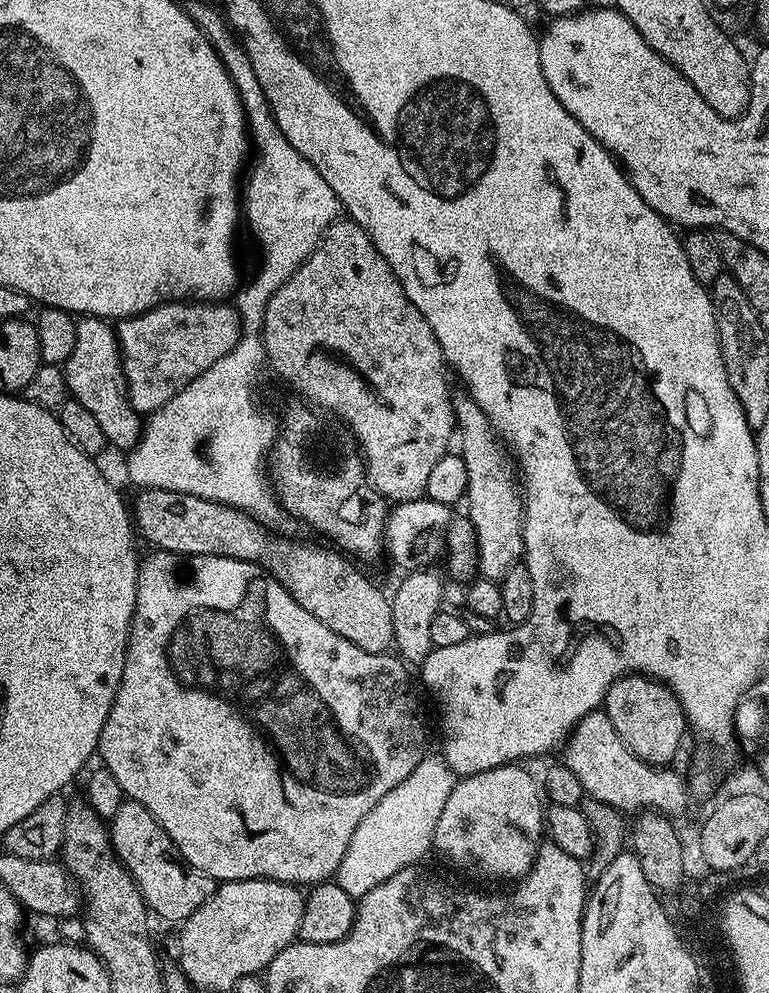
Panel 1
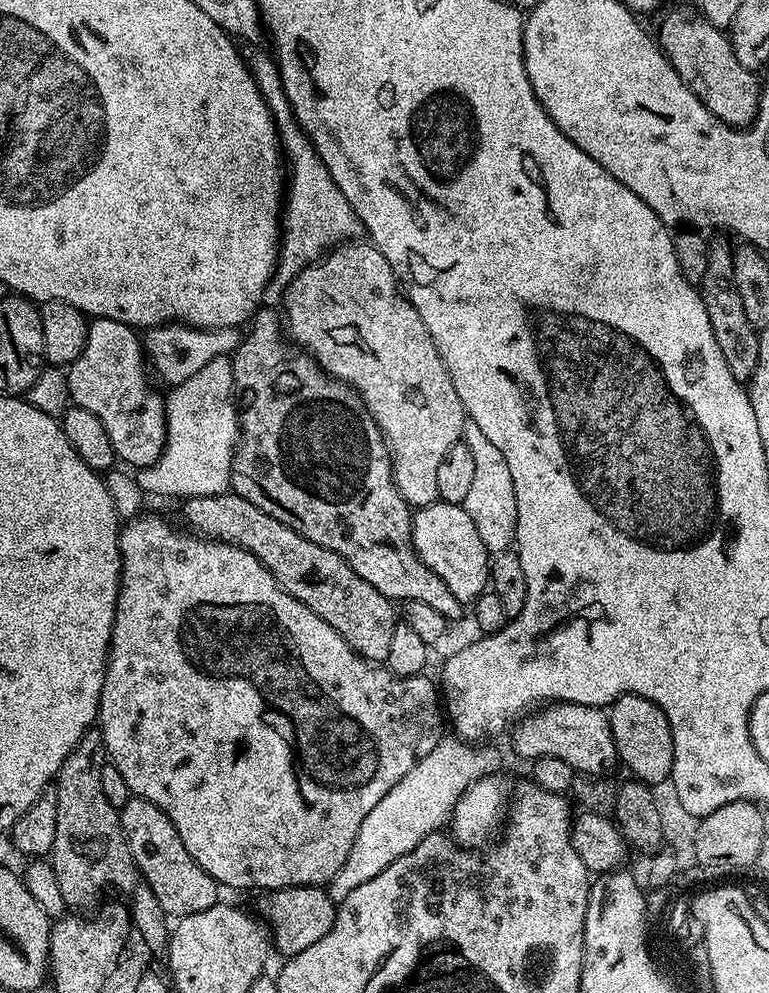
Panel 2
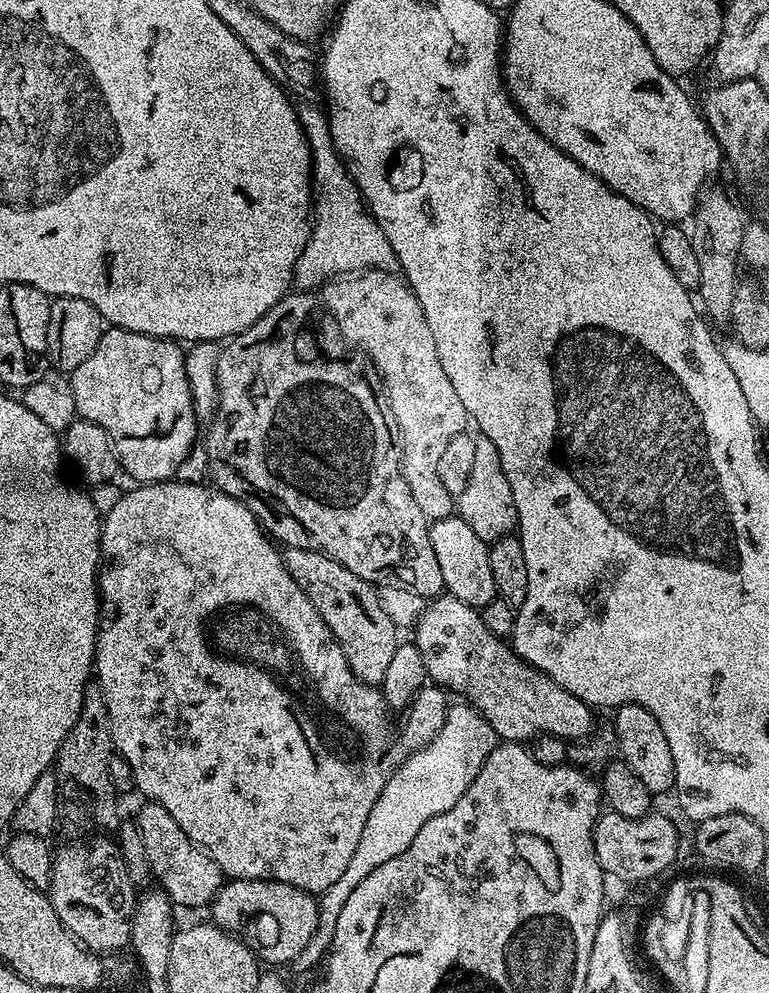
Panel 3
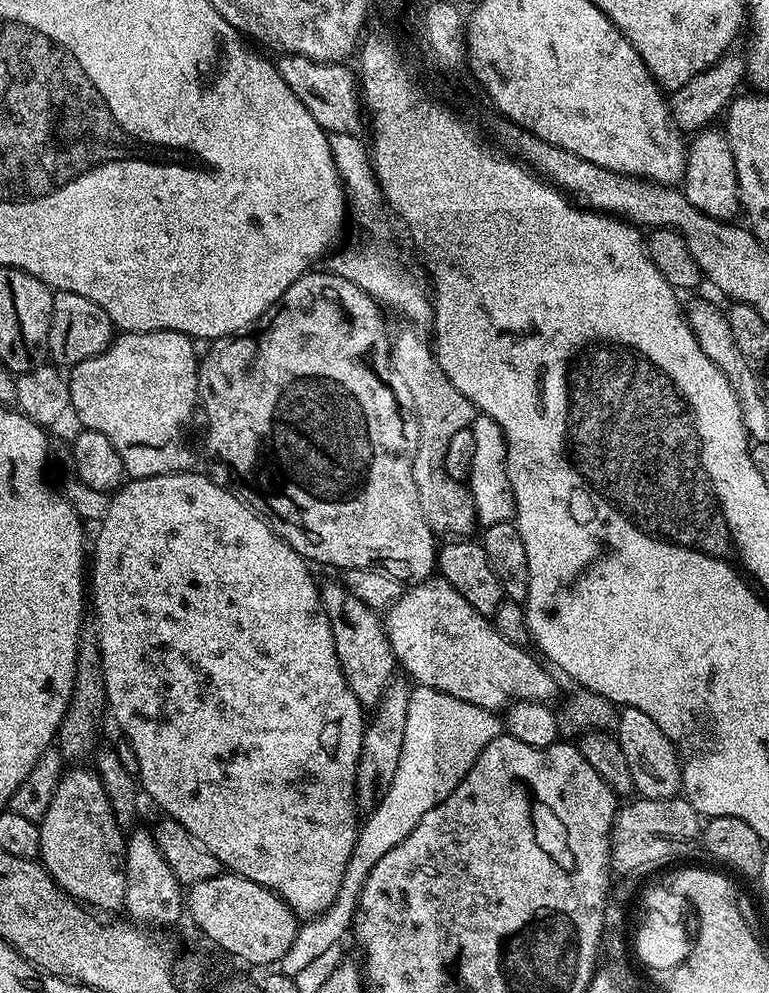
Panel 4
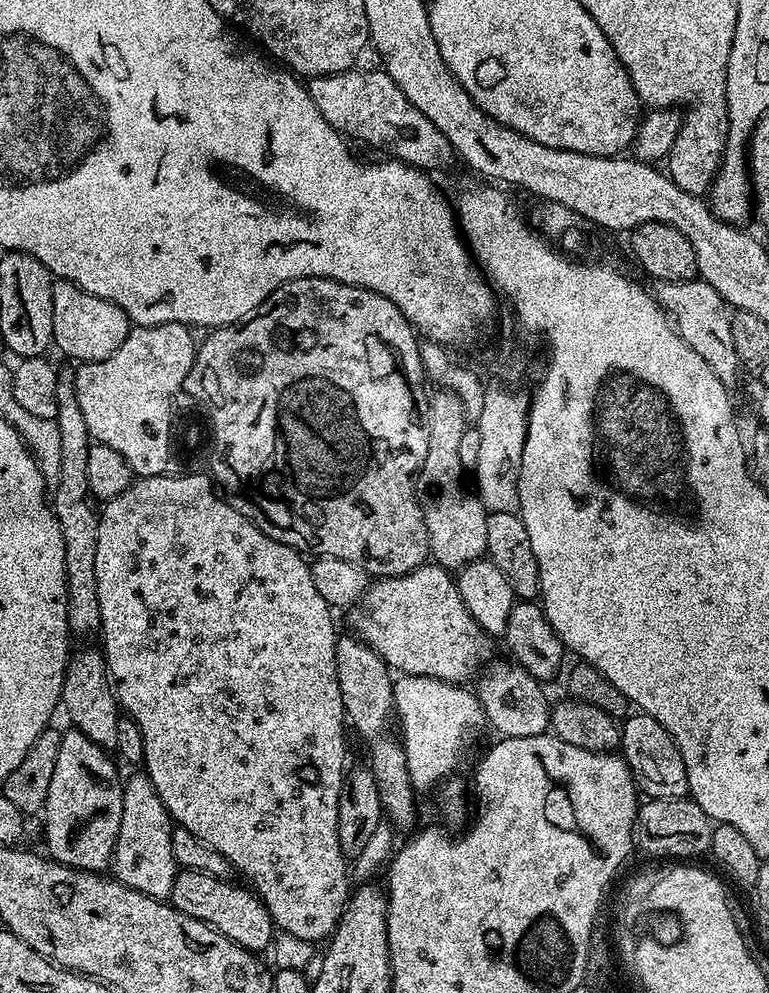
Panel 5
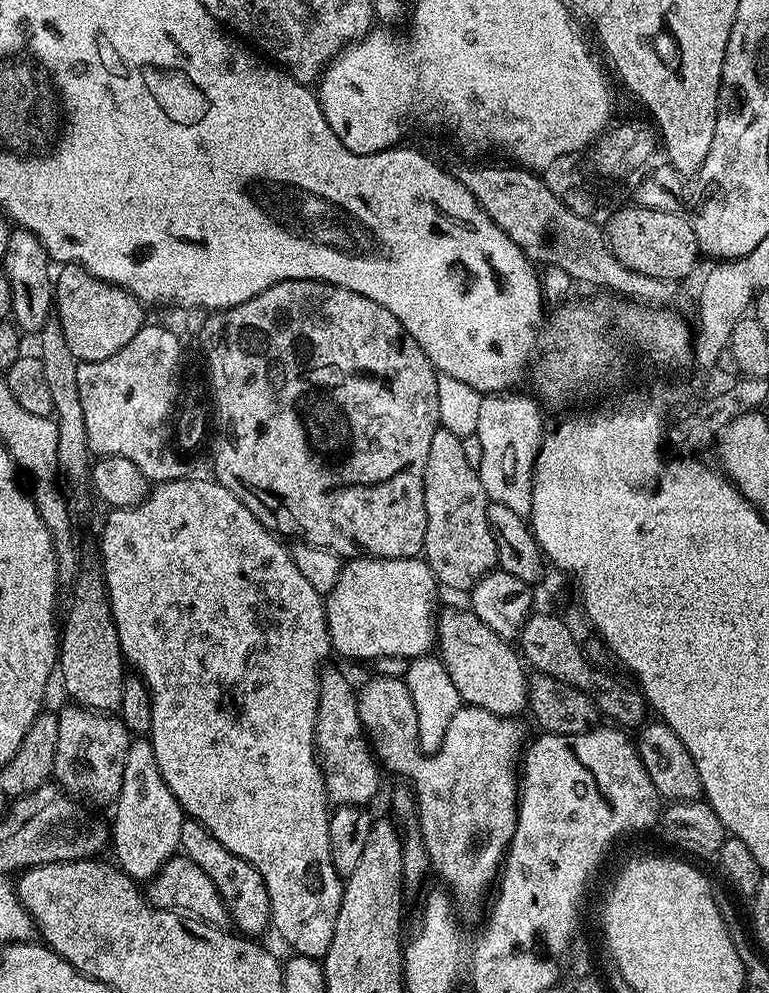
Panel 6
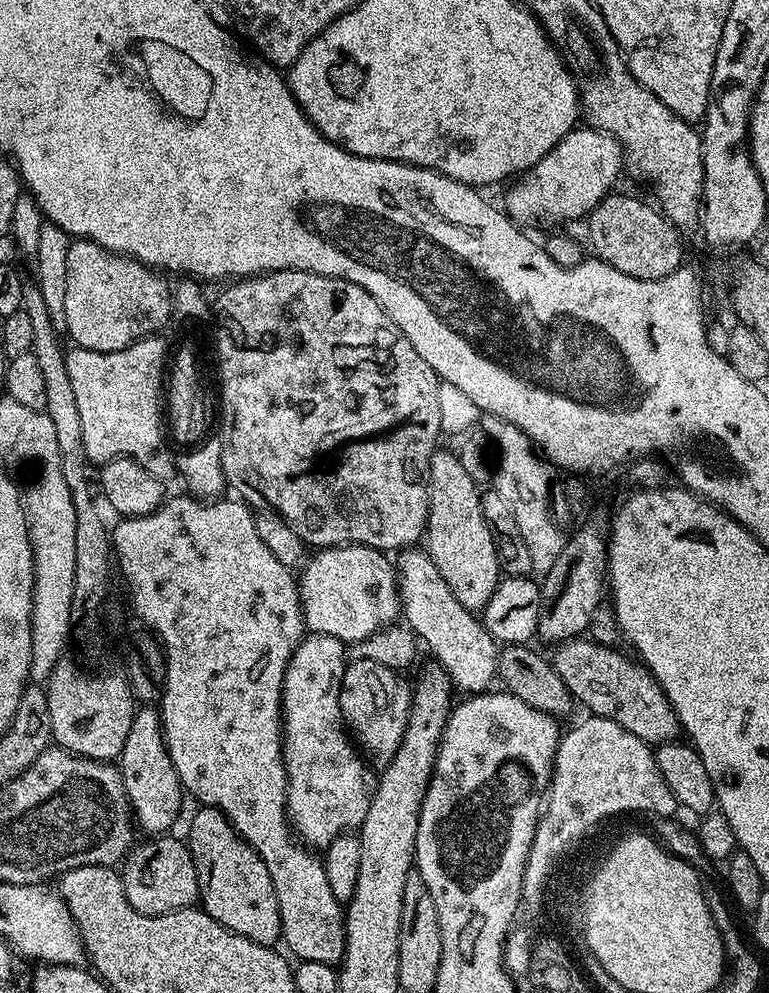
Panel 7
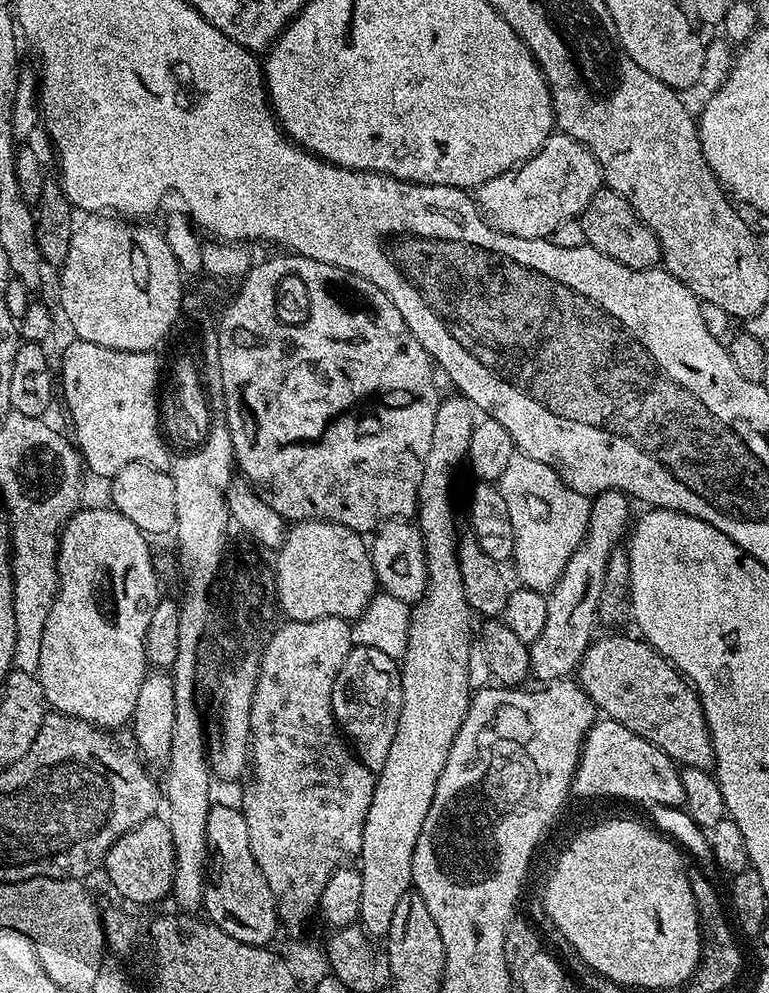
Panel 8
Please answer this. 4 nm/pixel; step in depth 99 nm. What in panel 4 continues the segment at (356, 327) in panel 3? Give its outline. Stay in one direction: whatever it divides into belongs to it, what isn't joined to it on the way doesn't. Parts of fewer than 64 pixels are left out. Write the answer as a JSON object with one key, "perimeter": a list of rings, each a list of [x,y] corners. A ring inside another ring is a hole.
{"perimeter":[[[404,326],[400,333],[395,333],[392,341],[392,371],[395,379],[400,379],[399,387],[408,391],[408,400],[416,407],[415,419],[418,421],[420,440],[416,443],[412,477],[414,486],[418,486],[418,502],[422,506],[422,518],[431,526],[433,533],[445,532],[448,538],[468,538],[478,527],[474,497],[468,493],[461,481],[450,478],[446,474],[446,446],[450,446],[450,438],[458,434],[458,430],[469,427],[474,419],[474,406],[458,390],[454,390],[454,382],[442,374],[442,366],[438,366],[434,348],[428,344],[423,335],[415,327]]]}

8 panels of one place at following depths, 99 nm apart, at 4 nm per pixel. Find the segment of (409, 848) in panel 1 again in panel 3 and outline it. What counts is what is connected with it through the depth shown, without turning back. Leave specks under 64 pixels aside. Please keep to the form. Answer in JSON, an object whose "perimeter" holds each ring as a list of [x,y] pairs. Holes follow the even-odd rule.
{"perimeter":[[[453,703],[449,707],[442,722],[442,730],[438,730],[435,738],[424,748],[404,757],[400,767],[386,782],[382,794],[378,794],[378,802],[374,802],[370,818],[366,818],[366,826],[362,826],[362,838],[358,838],[358,846],[350,857],[350,866],[346,866],[346,871],[340,875],[338,882],[334,882],[334,886],[319,893],[320,917],[316,933],[312,935],[312,943],[292,961],[291,971],[308,972],[316,963],[317,967],[325,959],[325,949],[316,947],[318,944],[331,944],[336,919],[338,914],[342,914],[342,906],[346,906],[346,898],[350,898],[354,886],[358,886],[358,882],[362,882],[366,874],[378,870],[382,862],[390,862],[390,858],[402,854],[402,850],[406,850],[406,846],[414,842],[414,834],[418,834],[418,830],[422,830],[422,826],[426,826],[430,818],[450,810],[450,806],[454,806],[454,802],[462,798],[470,782],[474,782],[478,770],[482,770],[482,762],[486,762],[488,755],[496,749],[498,737],[486,718],[471,704],[459,703]]]}

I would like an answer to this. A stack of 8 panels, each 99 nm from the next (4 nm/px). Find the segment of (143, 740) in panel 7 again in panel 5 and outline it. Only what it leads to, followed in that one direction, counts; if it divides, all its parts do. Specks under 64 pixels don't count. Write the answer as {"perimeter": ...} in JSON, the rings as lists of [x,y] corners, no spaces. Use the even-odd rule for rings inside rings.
{"perimeter":[[[146,774],[132,776],[123,781],[122,826],[118,826],[116,849],[112,855],[111,871],[120,884],[130,886],[155,900],[167,901],[172,894],[178,865],[172,849],[174,821],[168,815],[154,782]]]}

